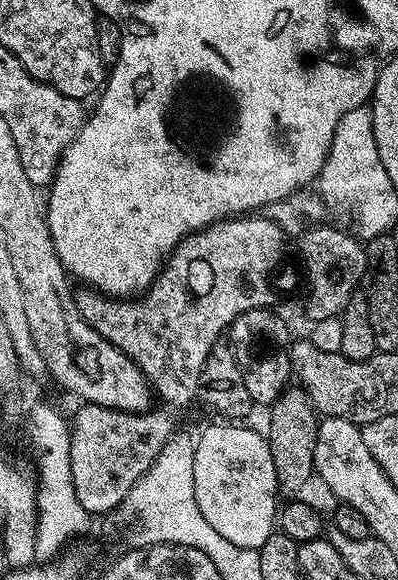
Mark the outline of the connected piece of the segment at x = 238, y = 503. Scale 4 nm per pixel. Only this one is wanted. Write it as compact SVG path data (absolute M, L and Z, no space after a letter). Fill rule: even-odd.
M217 422L221 423L203 428L193 444L195 501L215 533L243 549L260 551L267 537L275 533L279 510L279 484L269 440L262 432L260 435L249 427L241 427L245 425Z

